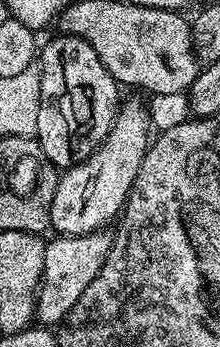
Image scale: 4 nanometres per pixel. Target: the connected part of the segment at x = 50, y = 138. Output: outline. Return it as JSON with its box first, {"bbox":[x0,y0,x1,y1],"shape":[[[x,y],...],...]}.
{"bbox":[34,34,121,170],"shape":[[[55,34],[47,45],[42,45],[37,63],[41,70],[41,106],[34,137],[45,150],[45,158],[56,169],[66,170],[90,158],[103,144],[119,113],[121,86],[101,66],[97,50],[85,38]]]}

